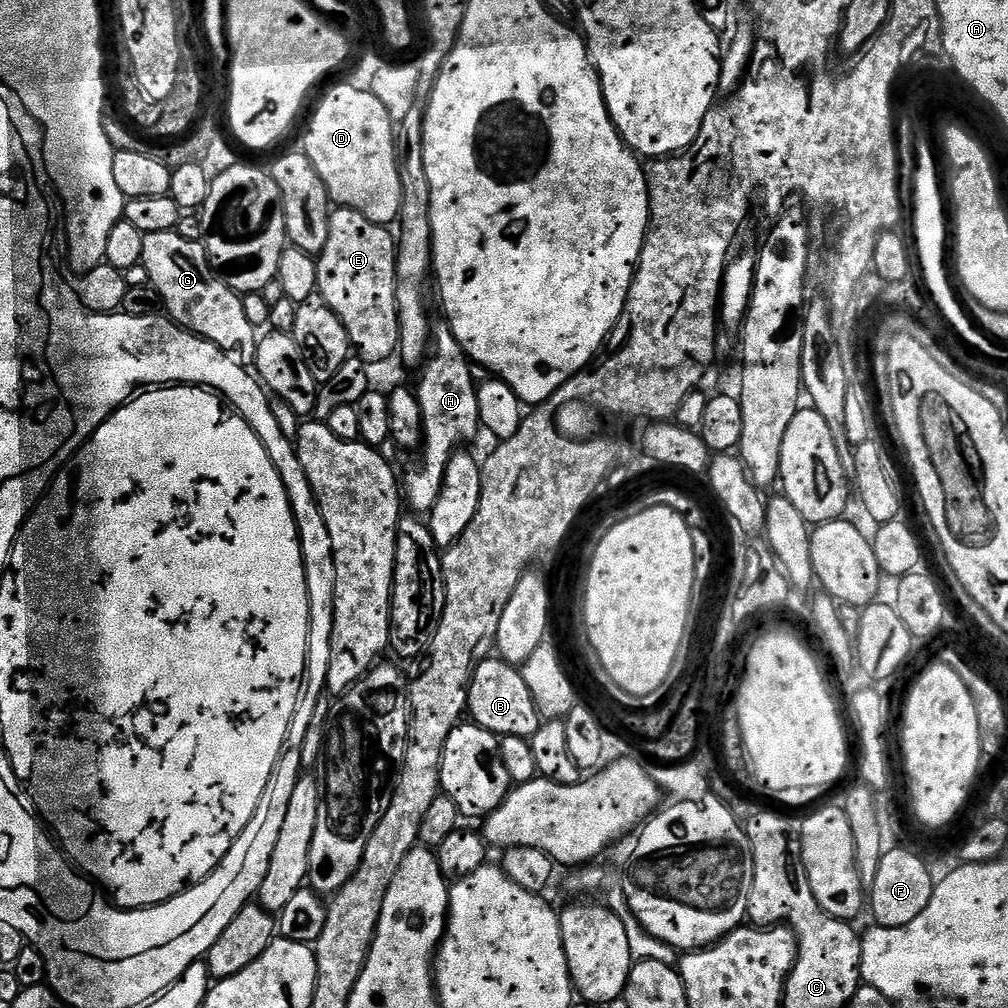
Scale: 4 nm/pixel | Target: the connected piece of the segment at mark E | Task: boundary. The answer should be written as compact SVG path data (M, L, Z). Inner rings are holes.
M337 207L330 218L330 234L326 246L316 257L318 282L316 290L321 300L338 314L342 326L346 326L348 340L359 359L375 366L397 355L400 346L400 323L396 305L396 238L385 225L370 222L358 210Z

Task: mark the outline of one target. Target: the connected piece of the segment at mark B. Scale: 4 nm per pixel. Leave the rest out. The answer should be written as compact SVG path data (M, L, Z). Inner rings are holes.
M497 656L481 660L468 685L467 711L471 721L498 736L531 739L540 728L542 717L521 671Z

